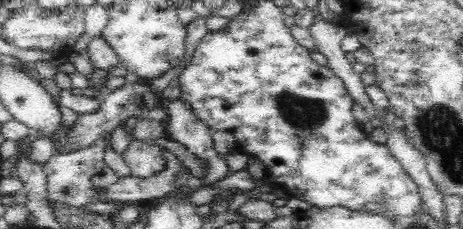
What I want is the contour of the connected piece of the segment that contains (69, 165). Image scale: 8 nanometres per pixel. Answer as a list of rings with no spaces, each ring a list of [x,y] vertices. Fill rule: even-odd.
[[[102,142],[92,144],[83,150],[72,153],[56,154],[46,163],[44,163],[43,171],[47,175],[46,189],[52,201],[57,205],[67,205],[68,207],[82,207],[88,203],[100,202],[98,190],[92,186],[92,177],[100,175],[102,169],[107,166],[104,162],[105,146]]]

